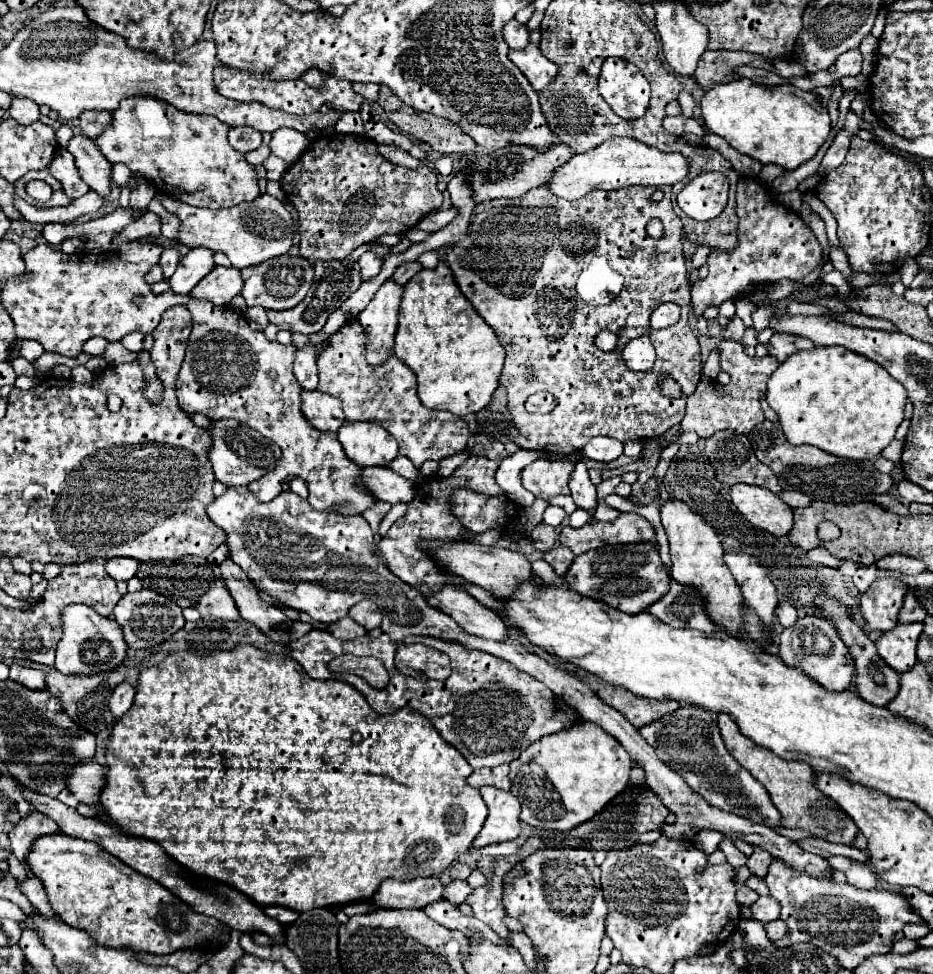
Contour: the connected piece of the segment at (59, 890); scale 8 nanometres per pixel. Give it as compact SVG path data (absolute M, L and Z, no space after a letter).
M61 832L47 834L31 844L31 850L27 854L27 866L43 882L53 912L61 916L61 920L69 926L89 930L95 936L95 940L105 946L129 946L137 952L171 954L185 948L207 948L211 940L219 944L227 944L229 940L229 928L223 926L219 920L193 912L185 902L179 902L175 894L159 886L159 882L131 870L127 864L119 862L119 858L99 848L95 842L69 838Z

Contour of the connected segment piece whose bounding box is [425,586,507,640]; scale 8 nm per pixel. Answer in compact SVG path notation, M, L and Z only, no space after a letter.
M443 586L443 590L435 590L435 594L425 596L429 600L429 606L451 616L467 634L491 640L507 638L499 614L479 604L465 590L455 590L455 586Z

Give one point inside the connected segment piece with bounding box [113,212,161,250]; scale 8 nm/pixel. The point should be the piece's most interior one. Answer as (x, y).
(149, 224)

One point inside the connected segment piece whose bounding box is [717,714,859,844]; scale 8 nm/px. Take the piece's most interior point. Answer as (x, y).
(790, 784)

